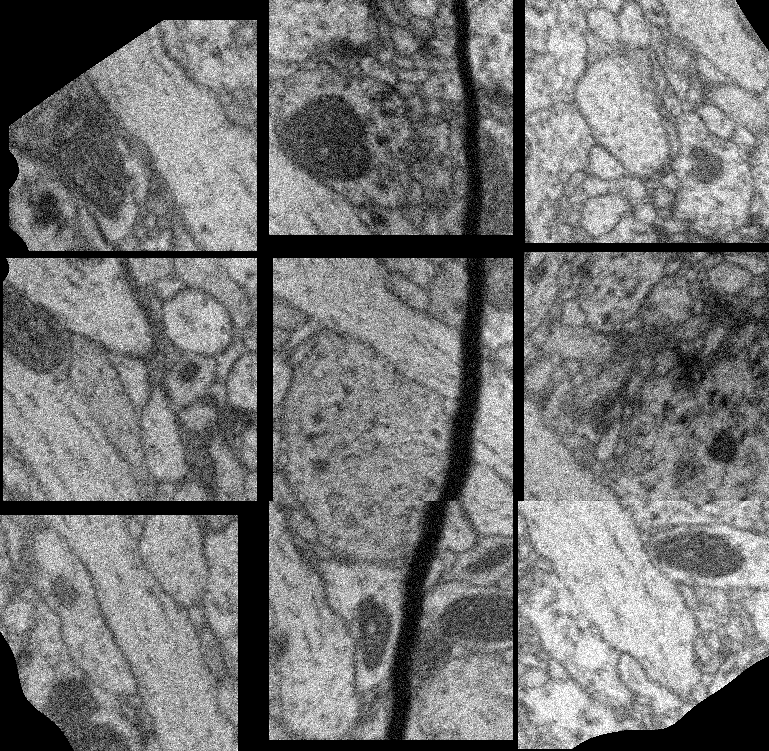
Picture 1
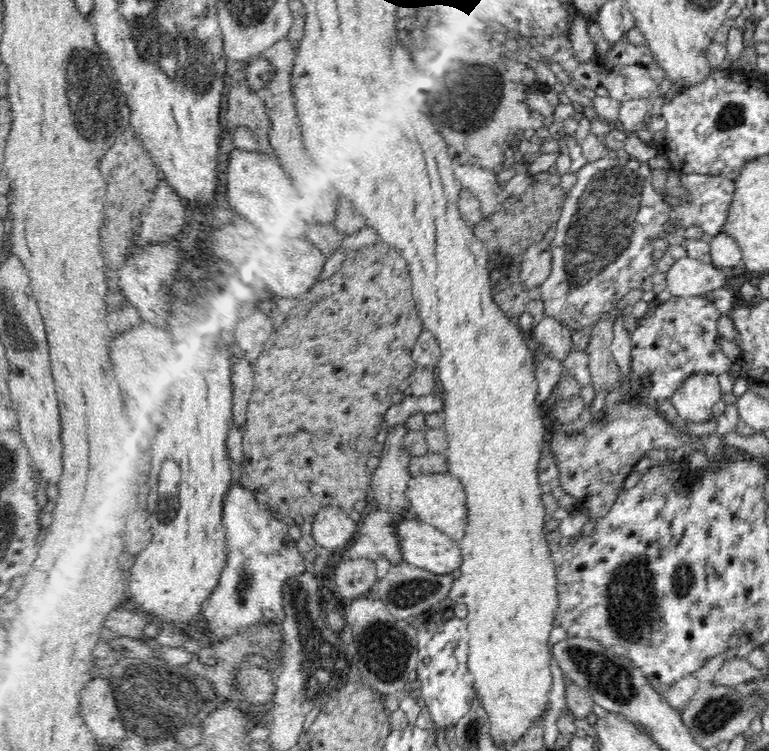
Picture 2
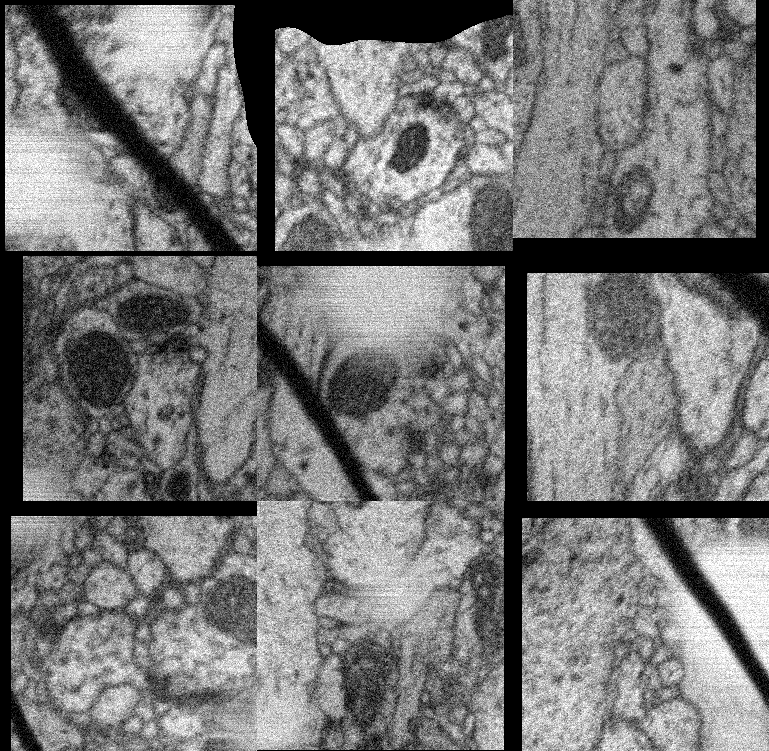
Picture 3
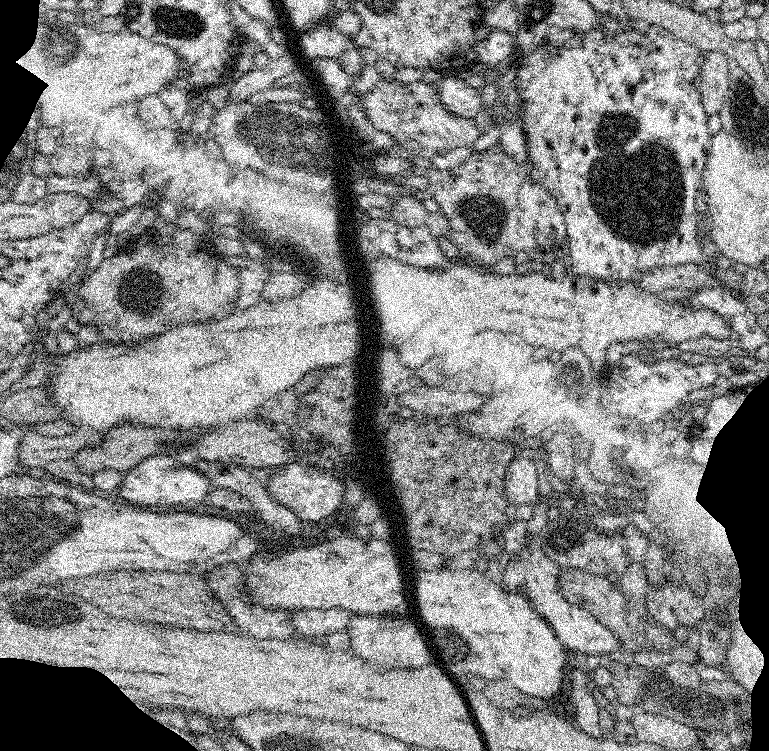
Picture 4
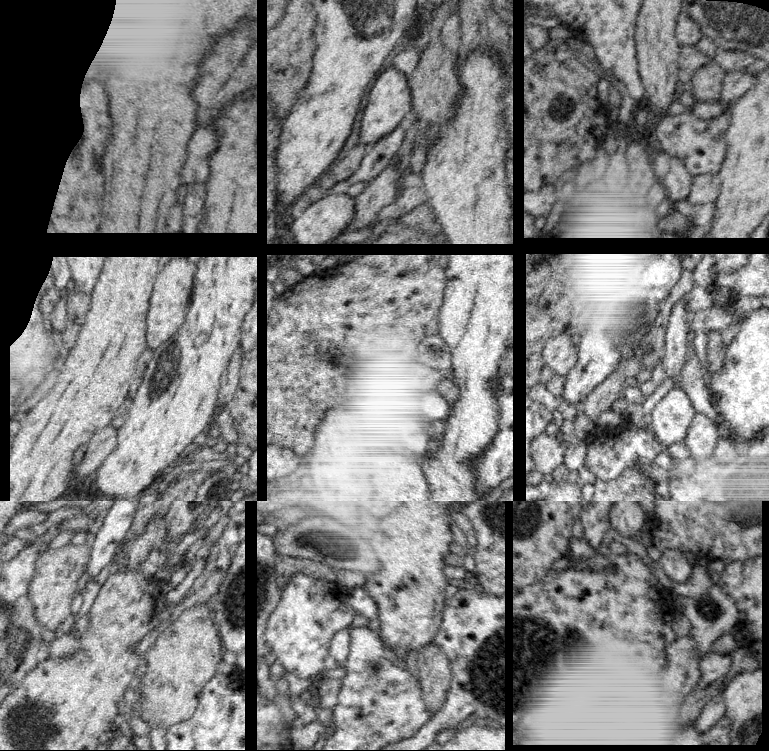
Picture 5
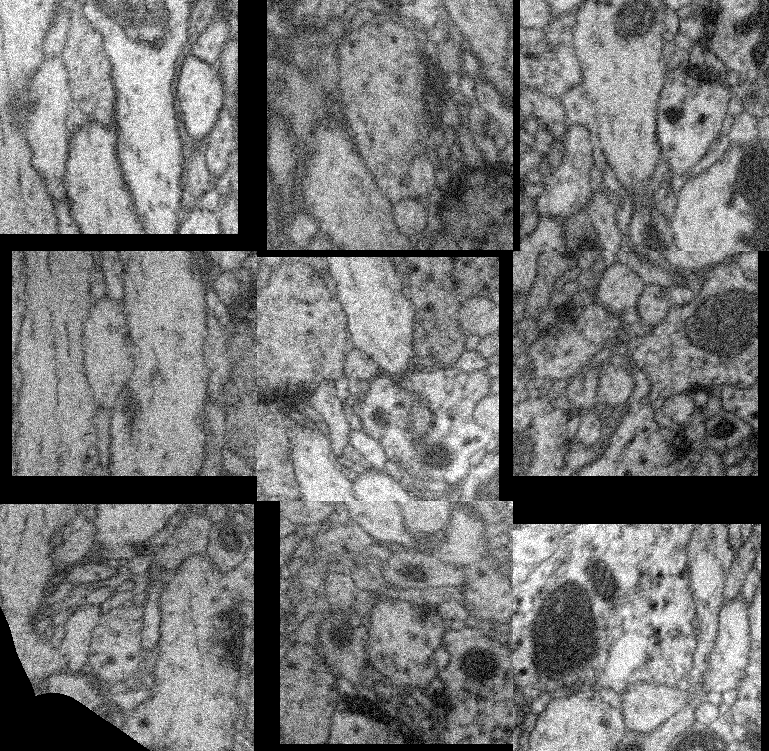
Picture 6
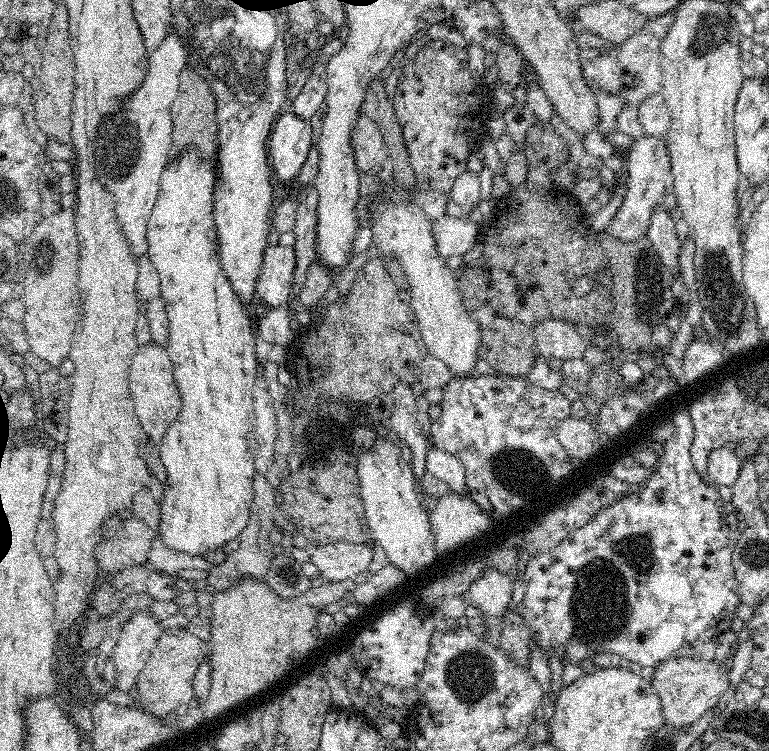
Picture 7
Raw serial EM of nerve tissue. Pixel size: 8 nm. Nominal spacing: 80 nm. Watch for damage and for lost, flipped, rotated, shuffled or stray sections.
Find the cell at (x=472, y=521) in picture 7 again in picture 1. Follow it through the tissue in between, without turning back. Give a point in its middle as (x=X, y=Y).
(x=475, y=488)

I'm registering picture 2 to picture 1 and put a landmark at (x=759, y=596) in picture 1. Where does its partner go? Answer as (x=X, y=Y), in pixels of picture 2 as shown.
(x=625, y=737)

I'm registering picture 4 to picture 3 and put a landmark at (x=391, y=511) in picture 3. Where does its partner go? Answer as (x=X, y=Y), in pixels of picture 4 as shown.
(x=490, y=626)

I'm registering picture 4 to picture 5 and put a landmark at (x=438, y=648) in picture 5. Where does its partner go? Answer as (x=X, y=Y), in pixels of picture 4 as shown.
(x=633, y=280)

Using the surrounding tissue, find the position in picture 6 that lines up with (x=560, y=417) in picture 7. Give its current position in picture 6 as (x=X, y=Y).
(x=476, y=393)

